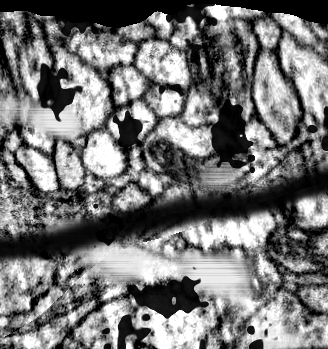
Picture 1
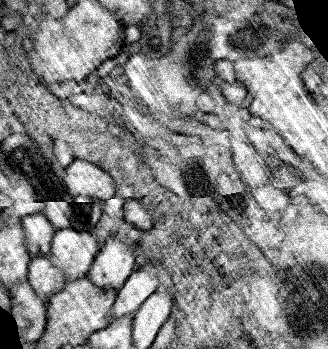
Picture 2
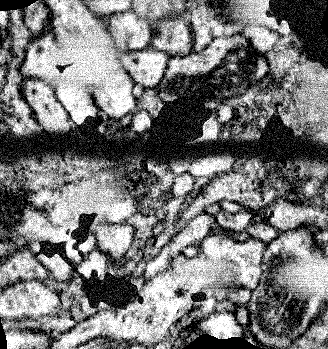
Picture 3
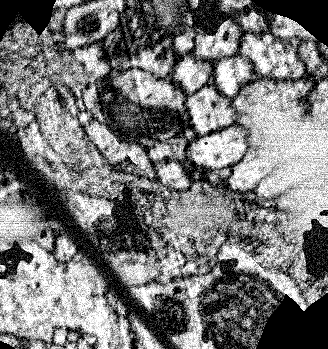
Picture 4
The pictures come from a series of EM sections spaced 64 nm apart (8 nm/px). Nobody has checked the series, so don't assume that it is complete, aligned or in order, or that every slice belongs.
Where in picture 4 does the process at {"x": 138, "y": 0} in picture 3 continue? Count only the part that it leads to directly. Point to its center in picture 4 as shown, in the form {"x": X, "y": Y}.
{"x": 214, "y": 40}

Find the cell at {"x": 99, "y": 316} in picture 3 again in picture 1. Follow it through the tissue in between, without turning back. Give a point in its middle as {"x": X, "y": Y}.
{"x": 177, "y": 326}

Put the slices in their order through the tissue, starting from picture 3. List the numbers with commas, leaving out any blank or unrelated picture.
3, 2, 1, 4

